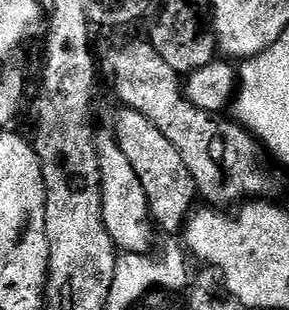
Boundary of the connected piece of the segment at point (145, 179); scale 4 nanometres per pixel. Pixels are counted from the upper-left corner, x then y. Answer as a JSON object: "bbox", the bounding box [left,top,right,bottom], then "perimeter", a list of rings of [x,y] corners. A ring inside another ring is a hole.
{"bbox":[113,107,199,233],"perimeter":[[[124,107],[118,110],[113,119],[113,129],[120,147],[118,150],[141,179],[154,222],[169,233],[180,232],[196,206],[195,197],[199,195],[197,181],[185,156],[141,112]]]}

